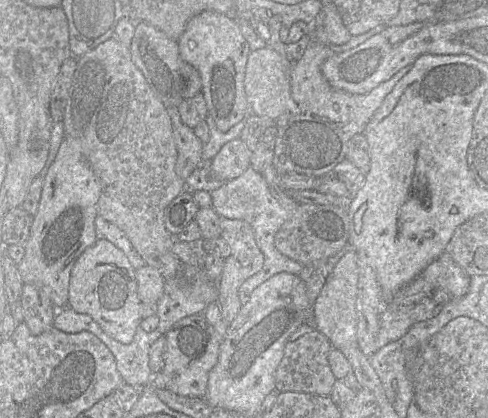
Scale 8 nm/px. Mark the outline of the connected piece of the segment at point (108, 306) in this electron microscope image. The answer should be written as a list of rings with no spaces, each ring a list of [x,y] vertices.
[[[97,239],[77,258],[70,274],[67,307],[91,316],[109,337],[129,344],[142,320],[141,304],[136,270],[126,255],[110,241]]]

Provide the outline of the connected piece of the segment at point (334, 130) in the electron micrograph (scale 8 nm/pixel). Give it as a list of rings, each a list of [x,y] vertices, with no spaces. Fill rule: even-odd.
[[[310,38],[304,54],[293,62],[290,72],[293,109],[275,119],[277,134],[273,167],[278,175],[290,173],[320,178],[346,159],[350,139],[363,133],[385,96],[411,67],[401,68],[366,94],[350,94],[333,88],[322,74],[323,63],[334,53],[326,45]]]

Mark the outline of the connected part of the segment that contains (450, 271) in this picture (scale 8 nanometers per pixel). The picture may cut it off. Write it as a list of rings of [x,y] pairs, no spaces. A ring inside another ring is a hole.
[[[444,252],[430,263],[418,276],[432,285],[432,297],[441,305],[464,296],[470,277]]]

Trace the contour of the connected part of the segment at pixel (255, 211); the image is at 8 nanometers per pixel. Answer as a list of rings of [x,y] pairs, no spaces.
[[[204,161],[194,169],[192,174],[185,181],[185,190],[191,192],[199,190],[211,192],[211,206],[220,217],[244,220],[253,228],[255,242],[263,254],[264,261],[262,269],[245,280],[238,289],[238,297],[242,306],[248,302],[250,295],[255,288],[274,275],[280,272],[287,272],[297,276],[300,274],[303,265],[283,255],[275,247],[275,235],[287,219],[287,211],[272,195],[264,174],[256,172],[249,166],[237,178],[227,182],[218,181],[213,178],[210,172],[208,161]]]

